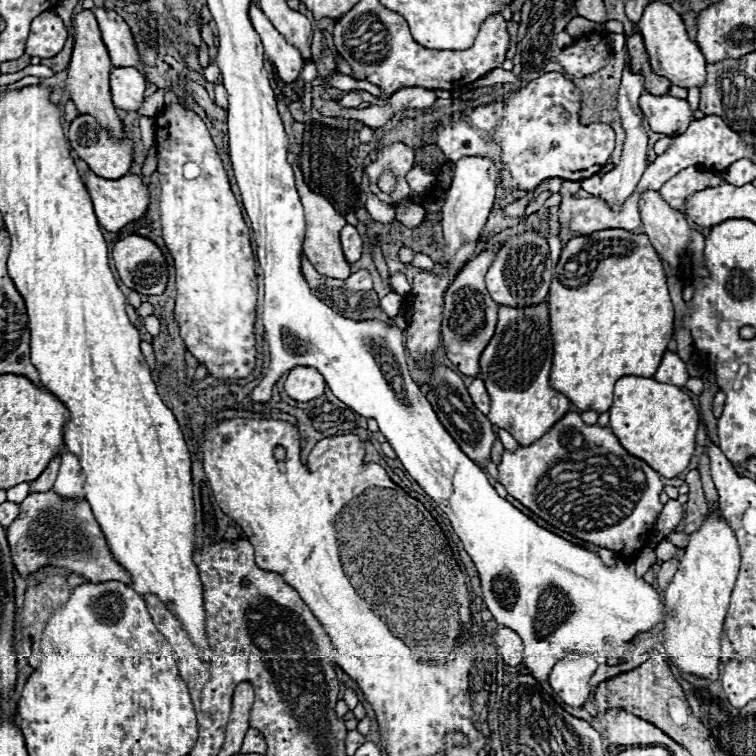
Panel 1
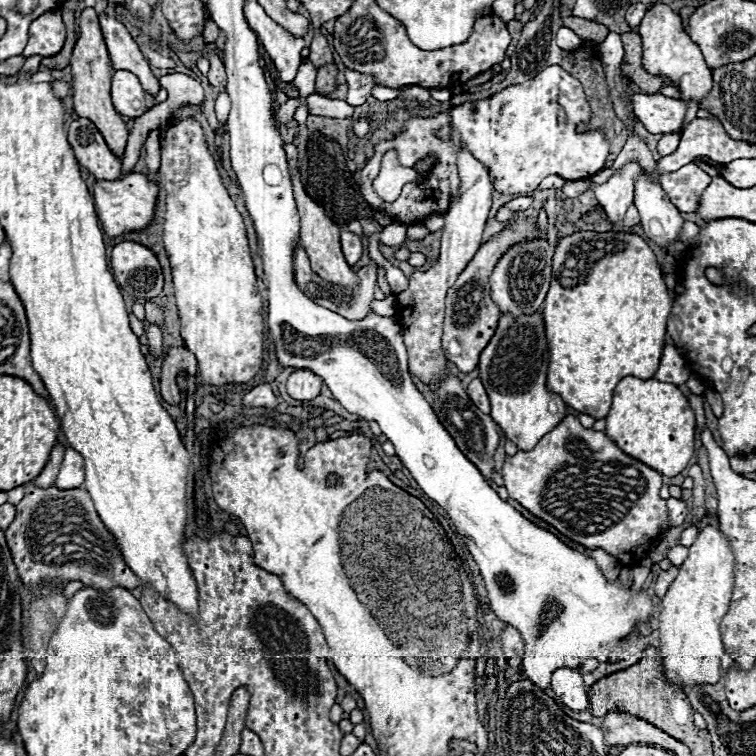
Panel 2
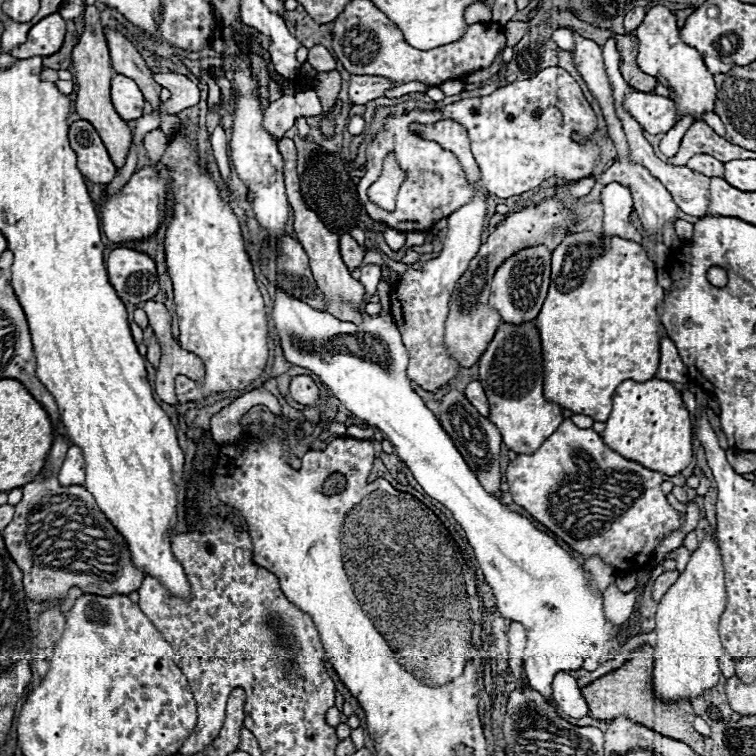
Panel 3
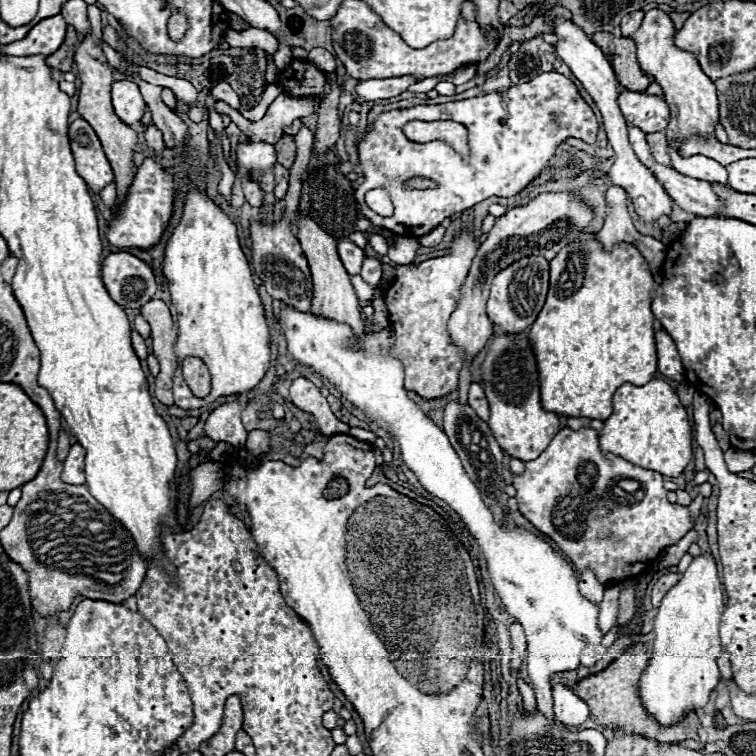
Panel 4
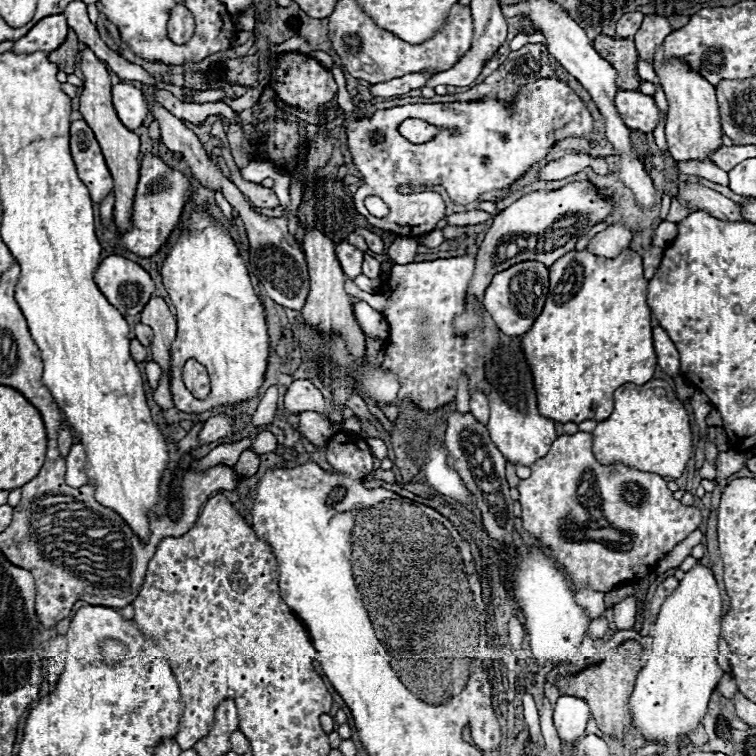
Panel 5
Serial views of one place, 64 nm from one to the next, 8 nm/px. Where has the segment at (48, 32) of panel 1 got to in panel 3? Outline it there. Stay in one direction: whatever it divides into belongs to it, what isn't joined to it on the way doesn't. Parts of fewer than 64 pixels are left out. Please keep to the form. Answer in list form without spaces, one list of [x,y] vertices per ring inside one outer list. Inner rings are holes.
[[[56,12],[46,16],[38,24],[34,24],[28,32],[28,40],[16,46],[10,54],[14,58],[30,58],[30,56],[52,56],[60,50],[66,34],[66,24],[62,16]]]

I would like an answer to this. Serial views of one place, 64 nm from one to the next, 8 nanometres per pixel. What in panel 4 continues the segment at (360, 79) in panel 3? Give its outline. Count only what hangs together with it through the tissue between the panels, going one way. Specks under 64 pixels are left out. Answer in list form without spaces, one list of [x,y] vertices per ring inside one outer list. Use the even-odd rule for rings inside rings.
[[[400,76],[400,78],[384,78],[384,80],[362,80],[356,86],[358,98],[364,100],[382,100],[382,98],[392,98],[408,90],[408,86],[420,82],[414,76]]]

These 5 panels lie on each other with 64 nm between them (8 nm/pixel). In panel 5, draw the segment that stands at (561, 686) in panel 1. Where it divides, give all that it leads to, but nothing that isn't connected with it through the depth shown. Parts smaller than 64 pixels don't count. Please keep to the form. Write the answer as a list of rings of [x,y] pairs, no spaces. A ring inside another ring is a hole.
[[[560,696],[554,706],[554,726],[564,746],[574,746],[586,734],[588,704],[574,696]]]

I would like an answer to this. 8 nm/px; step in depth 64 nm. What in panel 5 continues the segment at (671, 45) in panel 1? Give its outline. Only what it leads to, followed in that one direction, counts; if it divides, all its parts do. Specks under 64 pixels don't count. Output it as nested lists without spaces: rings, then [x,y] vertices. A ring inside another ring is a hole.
[[[648,14],[640,26],[640,30],[634,36],[634,44],[638,48],[638,56],[646,62],[652,62],[654,50],[664,42],[664,38],[672,32],[670,22],[662,16]],[[678,60],[662,66],[658,70],[658,78],[668,100],[666,140],[670,146],[670,156],[678,162],[710,160],[710,156],[722,146],[722,126],[714,86],[708,84],[700,74],[692,74]]]

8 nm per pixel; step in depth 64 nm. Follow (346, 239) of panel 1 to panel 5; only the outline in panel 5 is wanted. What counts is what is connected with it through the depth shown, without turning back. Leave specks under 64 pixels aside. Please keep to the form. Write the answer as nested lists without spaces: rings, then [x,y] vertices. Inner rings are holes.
[[[342,242],[336,246],[336,258],[342,266],[342,272],[354,280],[356,276],[362,274],[362,252],[358,252],[354,246],[350,246],[348,242]]]

